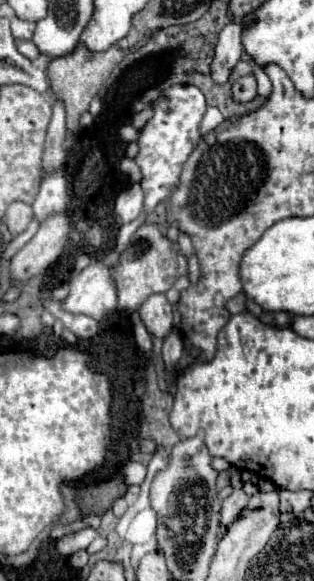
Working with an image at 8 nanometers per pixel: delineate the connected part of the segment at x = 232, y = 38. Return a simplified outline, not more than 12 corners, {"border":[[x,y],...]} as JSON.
{"border":[[232,19],[220,33],[212,77],[224,83],[240,59],[244,21]]}

